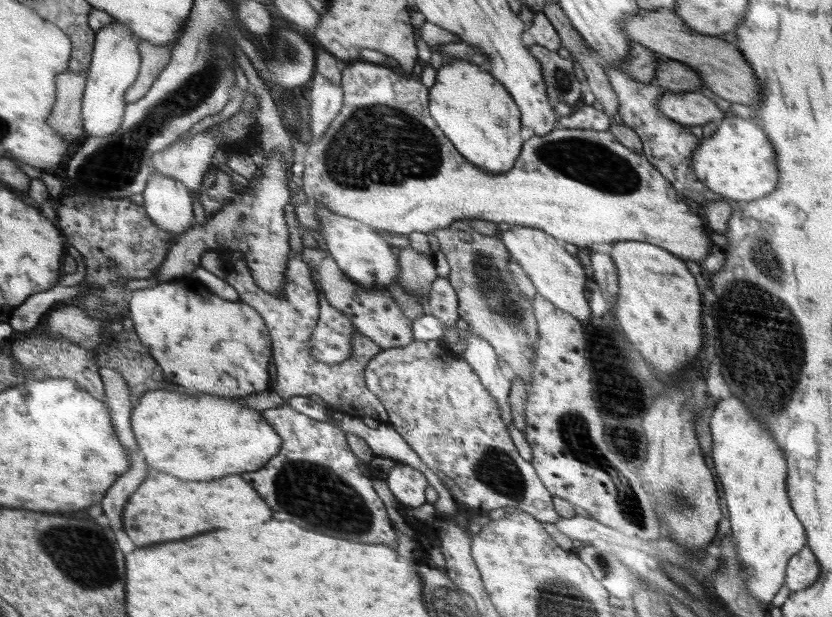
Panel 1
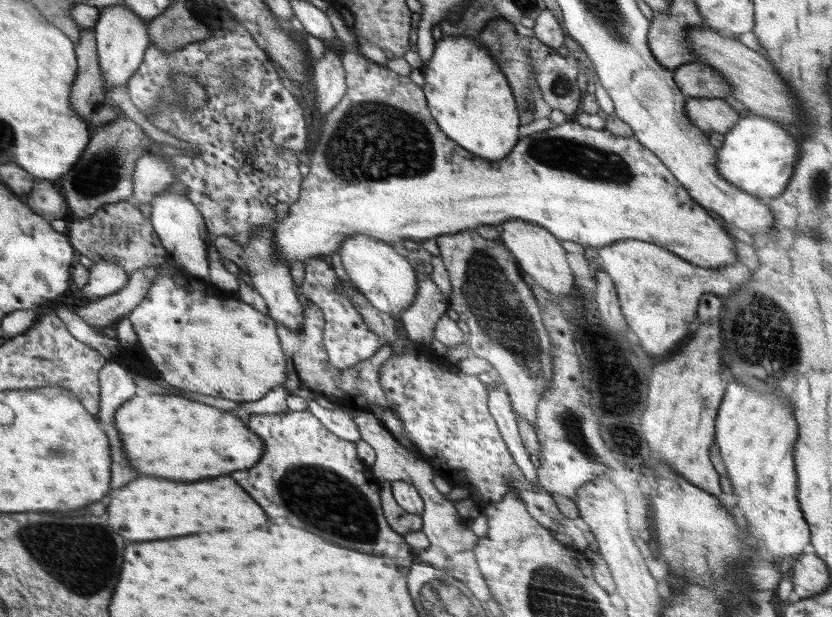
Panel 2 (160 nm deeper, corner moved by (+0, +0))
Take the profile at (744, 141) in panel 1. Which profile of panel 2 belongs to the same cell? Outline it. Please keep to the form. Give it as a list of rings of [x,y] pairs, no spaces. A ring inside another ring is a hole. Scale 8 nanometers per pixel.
[[[752,114],[742,117],[724,136],[723,145],[716,150],[715,167],[727,181],[763,200],[786,190],[801,152],[801,144],[788,131],[770,118]]]

